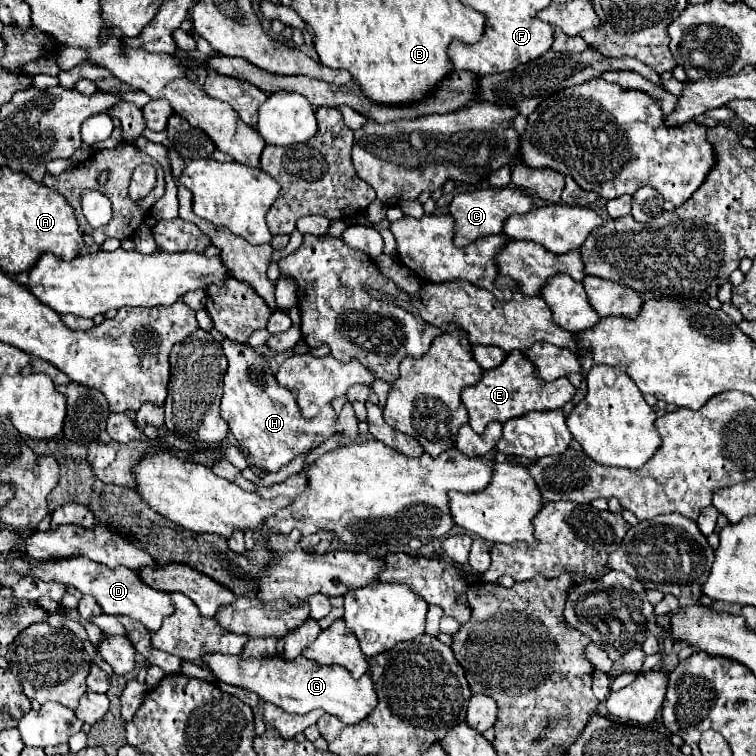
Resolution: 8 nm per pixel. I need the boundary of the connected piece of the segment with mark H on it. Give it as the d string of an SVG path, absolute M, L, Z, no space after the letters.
M226 339L222 347L228 357L228 371L224 377L220 413L252 467L278 471L294 457L310 453L326 439L336 435L336 413L332 405L324 407L324 419L306 419L296 403L296 395L276 383L266 359L258 355L256 349L232 343L230 339Z

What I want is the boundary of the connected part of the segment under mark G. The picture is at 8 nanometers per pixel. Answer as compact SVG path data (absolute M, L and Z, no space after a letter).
M212 653L212 655L204 657L204 663L216 675L218 681L224 681L224 683L254 691L256 695L260 695L262 701L274 703L280 709L284 709L288 713L296 713L296 715L304 715L304 713L314 711L314 709L324 709L328 715L338 717L342 723L354 725L354 723L360 723L364 717L368 717L368 713L372 713L372 709L378 703L378 697L376 697L376 691L374 691L374 681L372 681L372 677L368 673L364 677L360 677L360 679L354 679L342 665L316 665L314 661L308 661L302 655L296 661L286 661L282 657L260 657L260 659L248 657L248 659L244 659L242 655Z

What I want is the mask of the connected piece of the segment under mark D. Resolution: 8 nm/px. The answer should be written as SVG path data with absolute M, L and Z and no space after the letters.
M72 557L62 561L46 561L32 569L32 577L42 581L60 581L64 585L76 587L80 593L88 593L96 597L102 611L106 615L128 615L132 619L138 619L144 623L148 631L156 631L162 625L162 619L174 613L174 601L168 593L160 593L140 579L140 575L126 567L110 569L106 565L98 565L94 561L88 561L86 557Z

